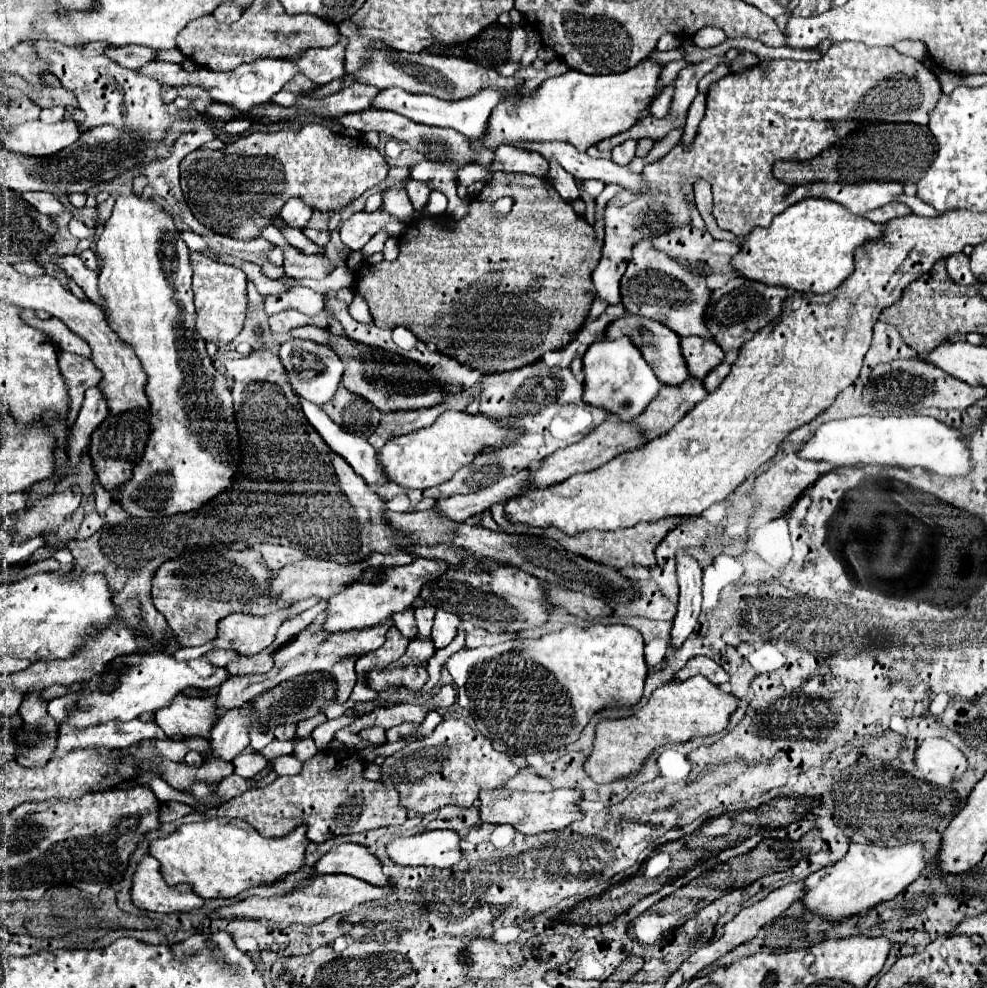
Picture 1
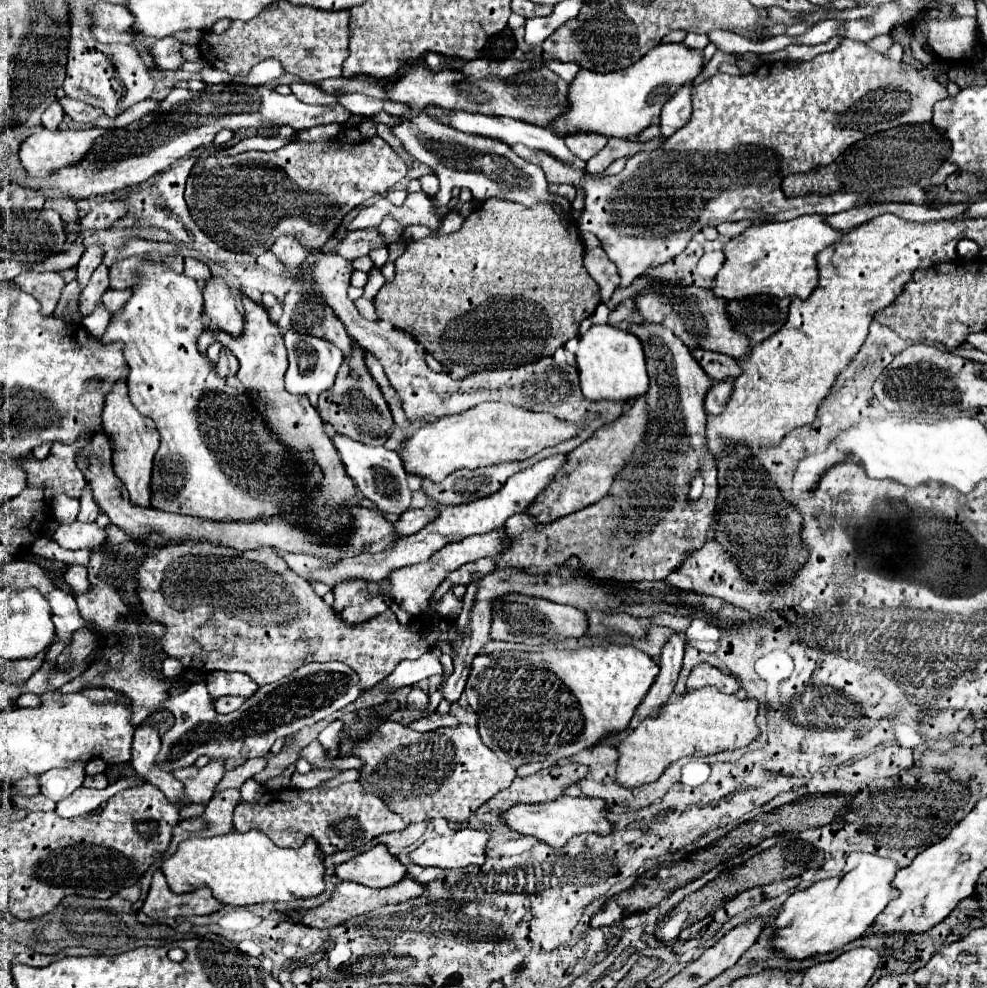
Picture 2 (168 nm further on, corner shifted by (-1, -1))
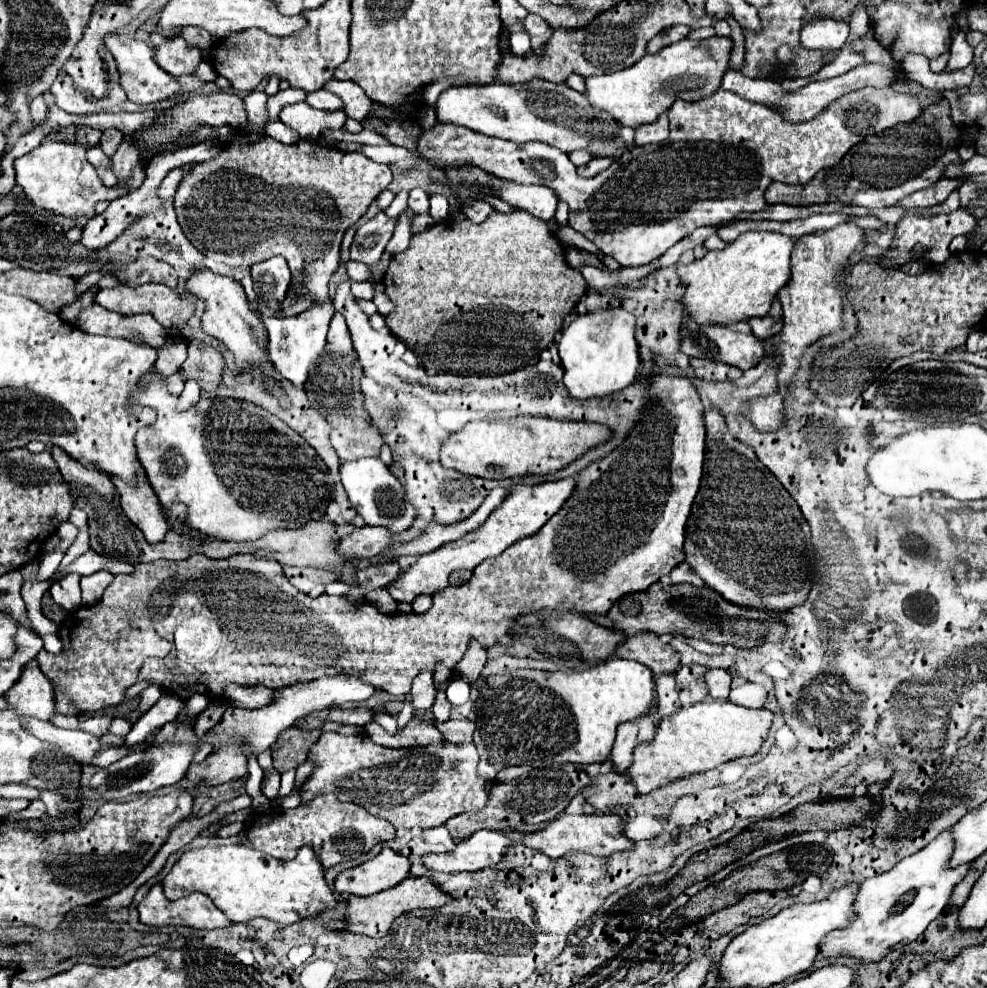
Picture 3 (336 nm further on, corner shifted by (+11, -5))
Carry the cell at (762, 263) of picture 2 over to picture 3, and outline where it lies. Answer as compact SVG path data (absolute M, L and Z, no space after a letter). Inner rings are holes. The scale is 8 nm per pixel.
M770 231L740 235L724 251L710 251L704 259L690 265L678 265L678 277L684 285L680 297L684 311L698 325L732 325L750 317L764 317L770 303L790 279L790 253L794 239Z

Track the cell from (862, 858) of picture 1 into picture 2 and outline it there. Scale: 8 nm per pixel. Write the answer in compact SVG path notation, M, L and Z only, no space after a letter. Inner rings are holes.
M854 851L848 857L842 875L816 881L806 889L794 891L784 901L782 911L774 921L776 951L790 959L804 959L812 955L832 953L852 939L858 939L886 909L886 905L898 897L900 891L892 885L892 879L898 871L900 867L894 859Z

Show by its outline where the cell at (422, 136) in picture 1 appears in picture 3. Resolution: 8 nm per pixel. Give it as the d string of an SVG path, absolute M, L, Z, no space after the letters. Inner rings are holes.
M496 179L494 189L498 189L498 197L518 209L524 209L532 213L534 217L542 221L554 219L554 213L558 209L558 195L552 189L546 189L542 185L520 185L506 179Z

